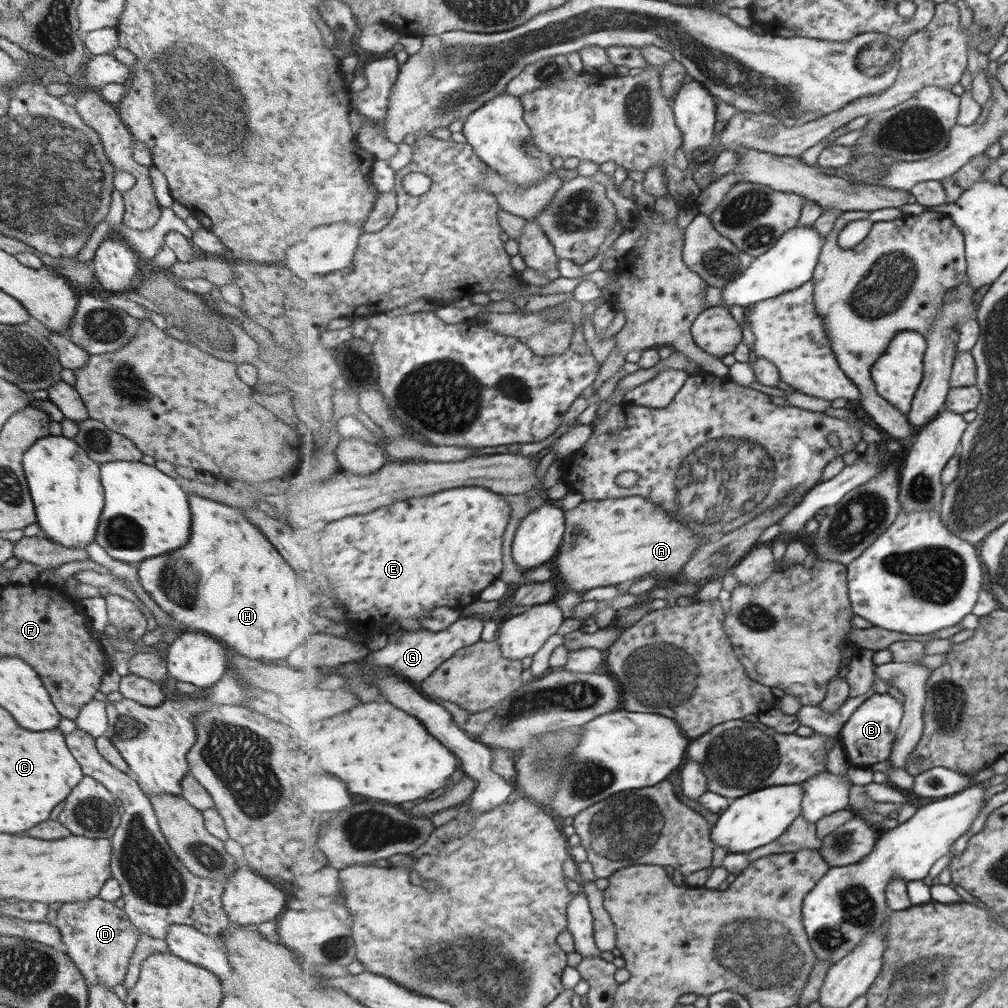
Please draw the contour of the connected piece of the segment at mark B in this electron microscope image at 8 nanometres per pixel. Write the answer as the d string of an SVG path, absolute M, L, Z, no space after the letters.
M875 693L868 698L846 722L839 734L851 766L864 766L889 761L904 717L904 702L888 693Z

